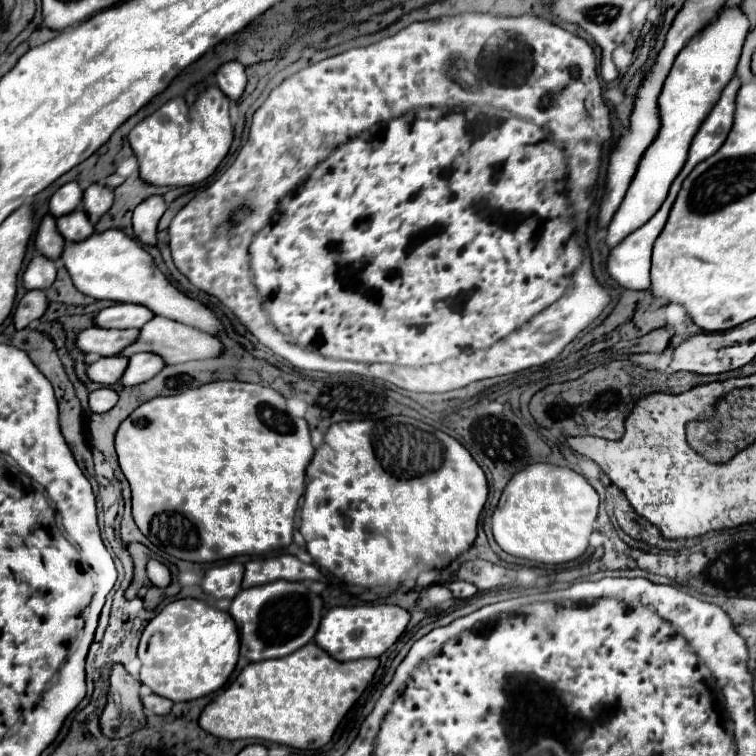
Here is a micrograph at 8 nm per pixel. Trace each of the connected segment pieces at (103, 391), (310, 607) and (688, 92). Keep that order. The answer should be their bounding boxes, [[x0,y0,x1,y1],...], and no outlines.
[[89,387,117,413],[229,581,323,661],[605,7,751,247]]

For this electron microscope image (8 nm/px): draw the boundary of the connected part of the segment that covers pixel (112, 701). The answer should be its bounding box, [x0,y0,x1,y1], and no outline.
[99,665,147,739]

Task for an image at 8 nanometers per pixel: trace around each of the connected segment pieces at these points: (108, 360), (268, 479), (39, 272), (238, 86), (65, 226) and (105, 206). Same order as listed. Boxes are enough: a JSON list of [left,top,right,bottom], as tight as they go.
[[87,355,129,385],[115,381,313,563],[23,253,57,289],[215,61,245,99],[55,209,95,241],[81,183,113,223]]

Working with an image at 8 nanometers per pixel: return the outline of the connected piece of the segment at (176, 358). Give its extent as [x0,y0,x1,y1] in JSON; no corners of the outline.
[121,317,223,365]

